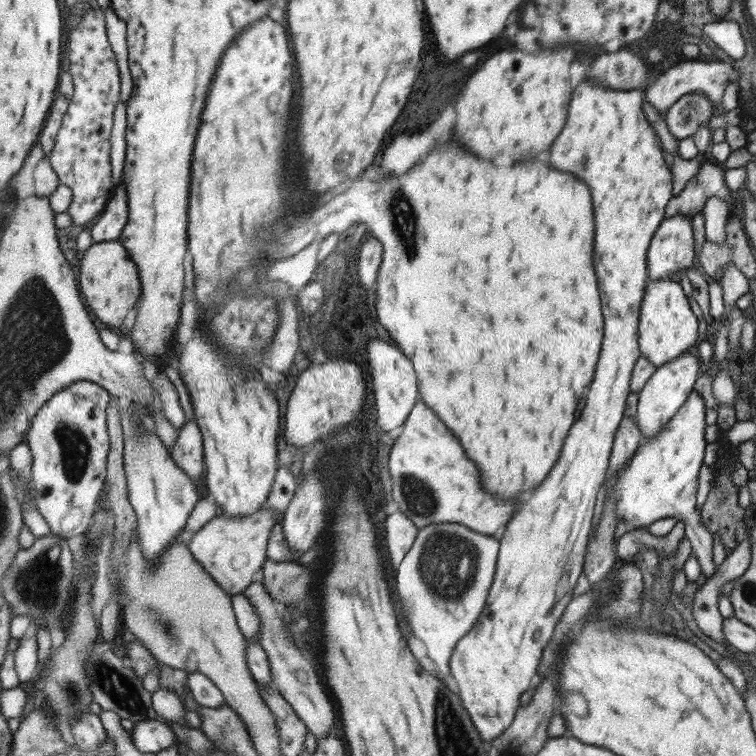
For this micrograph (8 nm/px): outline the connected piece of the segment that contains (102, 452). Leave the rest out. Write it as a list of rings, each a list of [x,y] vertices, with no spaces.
[[[77,381],[55,391],[31,419],[25,433],[25,444],[29,447],[31,461],[31,486],[34,490],[34,504],[39,515],[45,520],[49,534],[65,540],[82,535],[101,496],[106,480],[106,456],[109,448],[106,429],[105,401],[110,394],[91,381]]]

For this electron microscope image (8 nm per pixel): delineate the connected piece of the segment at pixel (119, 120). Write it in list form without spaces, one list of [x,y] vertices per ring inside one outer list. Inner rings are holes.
[[[118,100],[113,108],[113,122],[109,132],[109,164],[111,164],[111,183],[116,186],[122,172],[125,158],[125,105]]]

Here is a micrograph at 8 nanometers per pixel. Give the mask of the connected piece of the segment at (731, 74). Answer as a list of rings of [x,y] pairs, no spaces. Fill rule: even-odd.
[[[688,60],[682,61],[674,67],[670,67],[661,72],[660,75],[655,78],[655,81],[649,84],[643,92],[645,94],[645,101],[650,106],[653,106],[664,118],[667,109],[679,100],[681,96],[695,91],[700,91],[701,94],[709,100],[711,106],[716,106],[721,102],[727,85],[729,85],[729,83],[737,83],[739,77],[739,72],[735,72],[729,64],[719,62],[718,60],[711,61],[710,63]]]

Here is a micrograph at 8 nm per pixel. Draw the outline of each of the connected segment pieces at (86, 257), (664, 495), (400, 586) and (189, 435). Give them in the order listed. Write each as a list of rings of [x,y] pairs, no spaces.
[[[117,240],[92,242],[91,246],[82,252],[81,258],[77,284],[85,305],[105,327],[119,329],[123,318],[136,306],[136,300],[140,296],[140,280],[136,266]]]
[[[692,390],[662,429],[655,436],[644,438],[623,470],[606,485],[603,507],[615,508],[615,524],[622,520],[629,527],[628,531],[646,529],[661,518],[683,522],[688,548],[695,553],[700,573],[709,579],[717,568],[711,558],[712,536],[701,526],[700,511],[695,508],[697,476],[706,447],[704,410],[701,396]]]
[[[454,523],[431,524],[423,526],[415,534],[414,541],[395,570],[395,582],[401,602],[412,605],[410,615],[405,617],[408,618],[409,629],[415,639],[423,642],[427,658],[443,676],[449,674],[448,660],[456,642],[472,630],[475,621],[482,614],[495,572],[498,546],[494,538],[472,532],[465,526]]]
[[[186,420],[177,430],[174,444],[168,450],[173,462],[195,481],[203,470],[202,448],[202,436],[198,426],[194,421]]]

